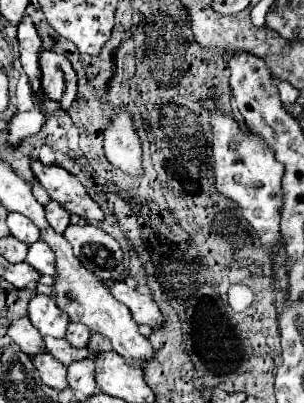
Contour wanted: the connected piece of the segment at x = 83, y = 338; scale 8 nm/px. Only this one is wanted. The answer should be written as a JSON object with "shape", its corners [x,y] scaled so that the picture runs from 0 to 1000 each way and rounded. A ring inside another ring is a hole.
{"shape":[[[227,801],[214,841],[220,841],[240,861],[286,861],[293,836],[299,836],[299,821],[293,821],[280,806],[266,806],[266,801]]]}

